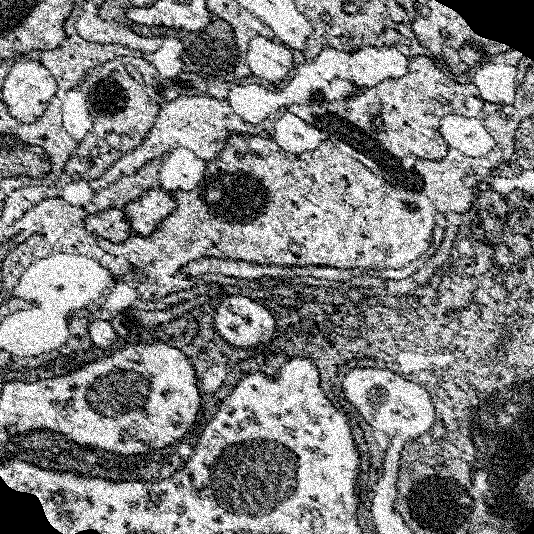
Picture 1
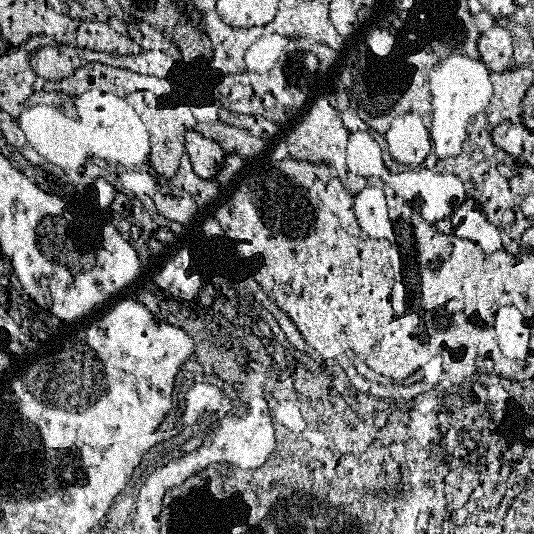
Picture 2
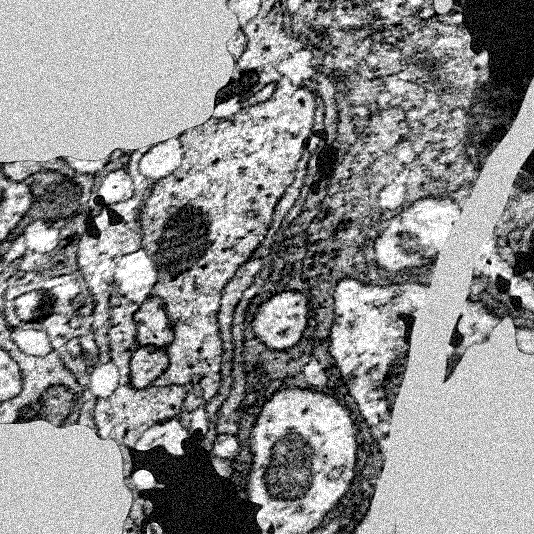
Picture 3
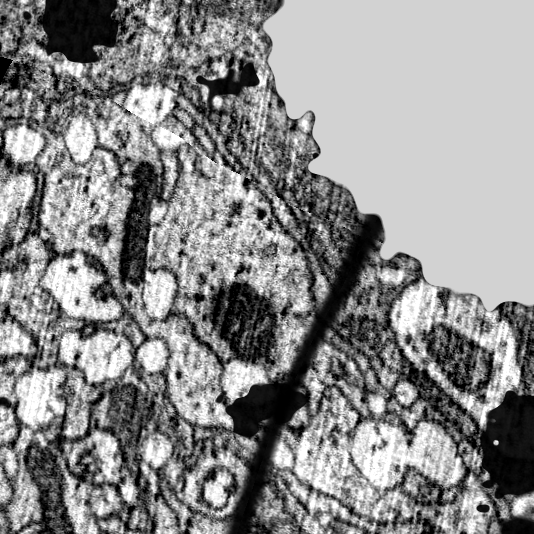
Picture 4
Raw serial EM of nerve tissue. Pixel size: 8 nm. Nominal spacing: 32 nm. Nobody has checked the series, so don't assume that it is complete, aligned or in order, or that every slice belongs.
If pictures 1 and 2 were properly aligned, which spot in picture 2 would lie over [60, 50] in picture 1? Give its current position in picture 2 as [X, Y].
[302, 1]

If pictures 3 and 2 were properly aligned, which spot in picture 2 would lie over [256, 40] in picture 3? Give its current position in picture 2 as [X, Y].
[475, 340]

